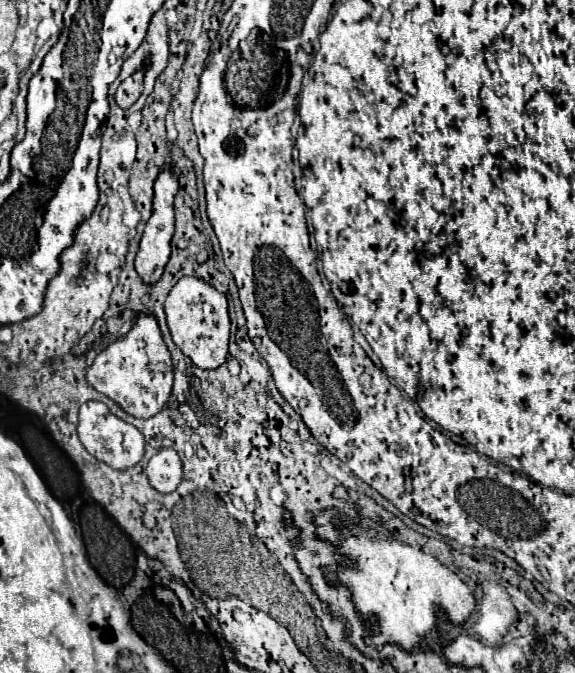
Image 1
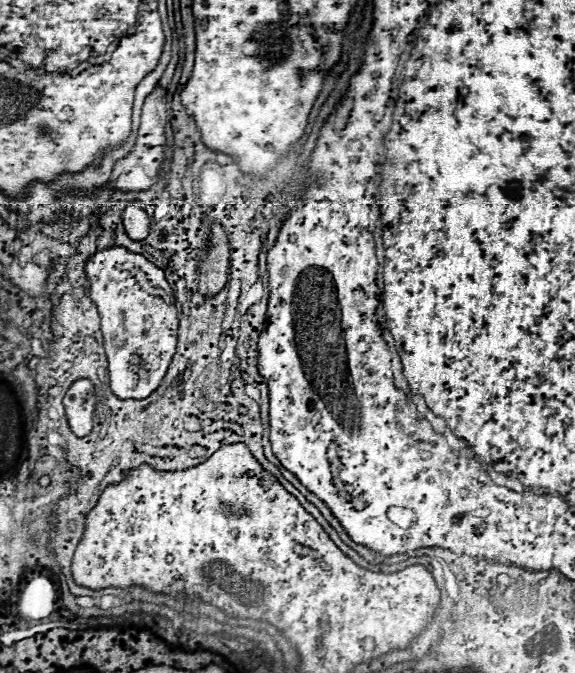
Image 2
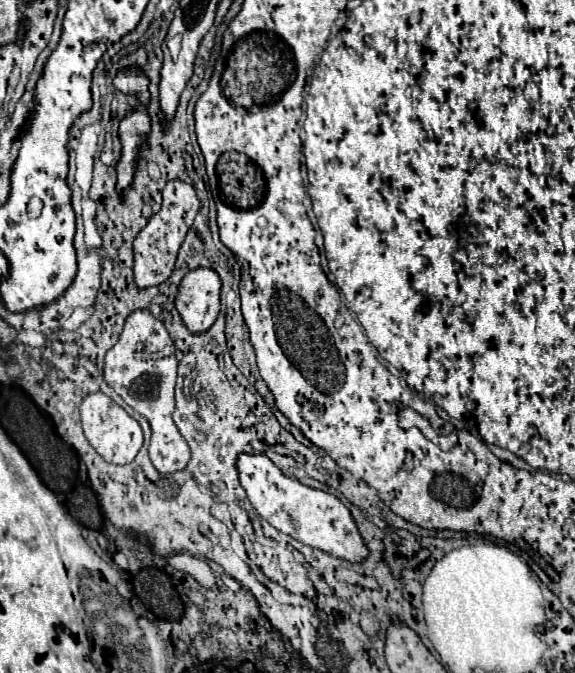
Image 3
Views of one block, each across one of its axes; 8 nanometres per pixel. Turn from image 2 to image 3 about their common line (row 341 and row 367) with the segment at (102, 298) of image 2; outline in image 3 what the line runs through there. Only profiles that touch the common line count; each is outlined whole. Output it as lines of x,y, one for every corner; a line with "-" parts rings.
138,308
134,310
128,318
126,318
126,326
124,332
120,334
120,340
108,350
106,360
104,360
104,380
106,384
134,410
138,410
152,426
152,434
150,440
150,460
154,464
154,468
160,474
172,474
178,470
184,470
188,460
190,460
190,448
186,444
186,440
182,438
182,434
178,432
174,420
172,420
172,412
174,412
174,386
176,386
178,360
176,360
176,348
174,342
170,338
170,334
166,332
164,324
154,318
150,314
150,310

